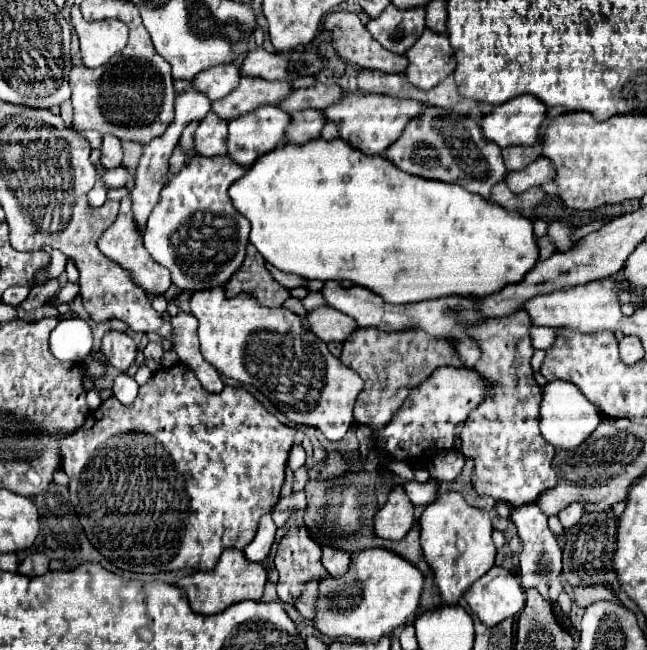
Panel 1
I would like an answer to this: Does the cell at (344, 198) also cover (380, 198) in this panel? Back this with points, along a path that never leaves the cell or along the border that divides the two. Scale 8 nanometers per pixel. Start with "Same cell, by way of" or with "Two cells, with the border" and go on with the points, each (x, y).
Same cell, by way of (362, 199)

